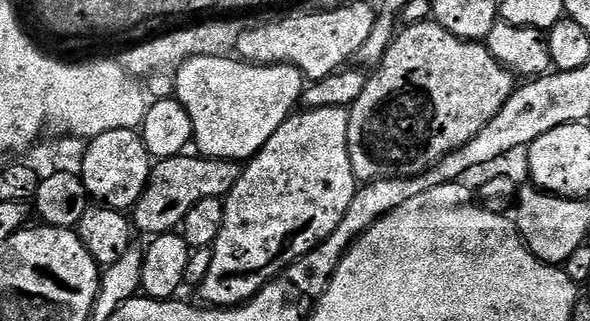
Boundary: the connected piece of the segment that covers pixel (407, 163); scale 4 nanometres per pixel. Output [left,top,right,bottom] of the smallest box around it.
[348,19,518,183]

